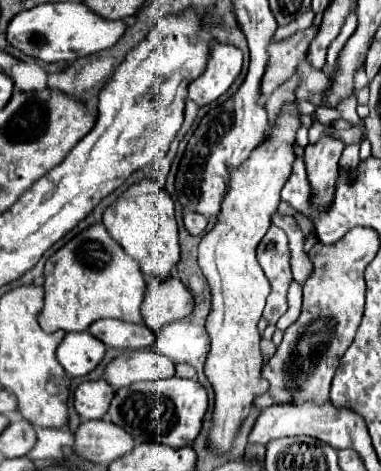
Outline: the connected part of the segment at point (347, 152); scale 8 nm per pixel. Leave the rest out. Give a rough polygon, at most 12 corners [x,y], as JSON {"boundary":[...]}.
{"boundary":[[358,143],[346,145],[340,167],[350,171],[360,161]]}

